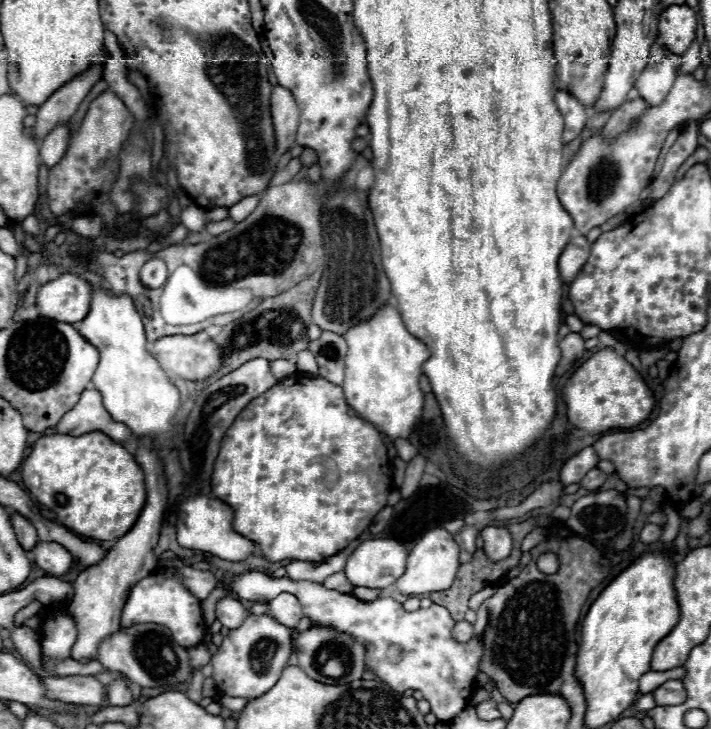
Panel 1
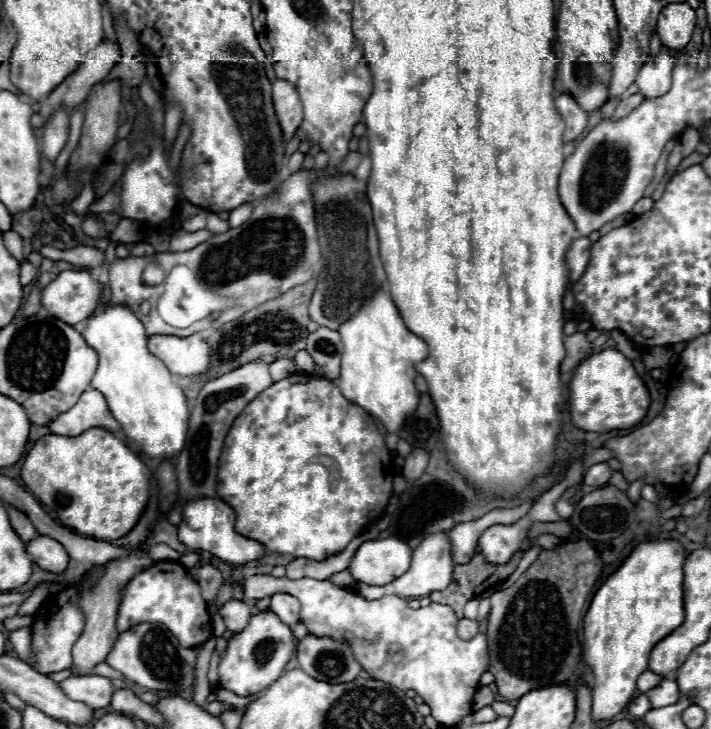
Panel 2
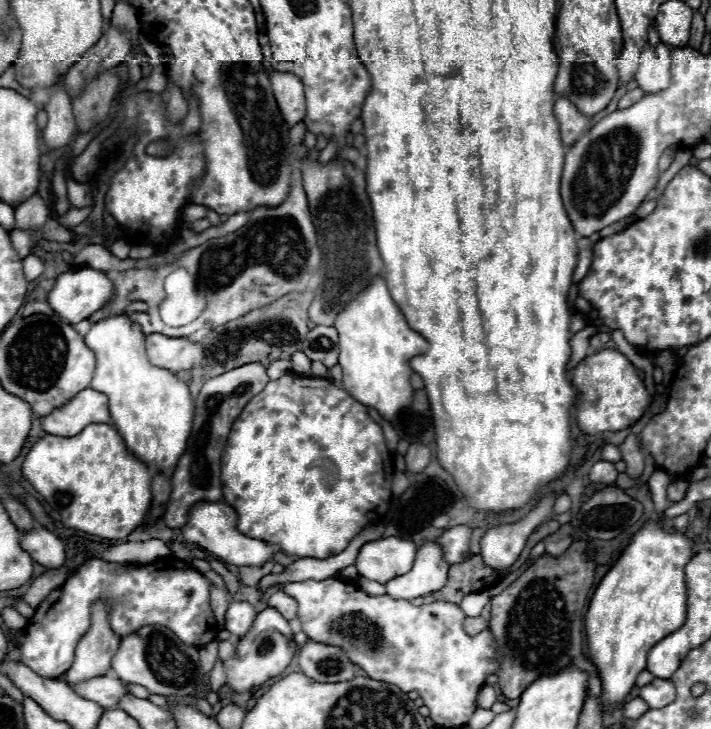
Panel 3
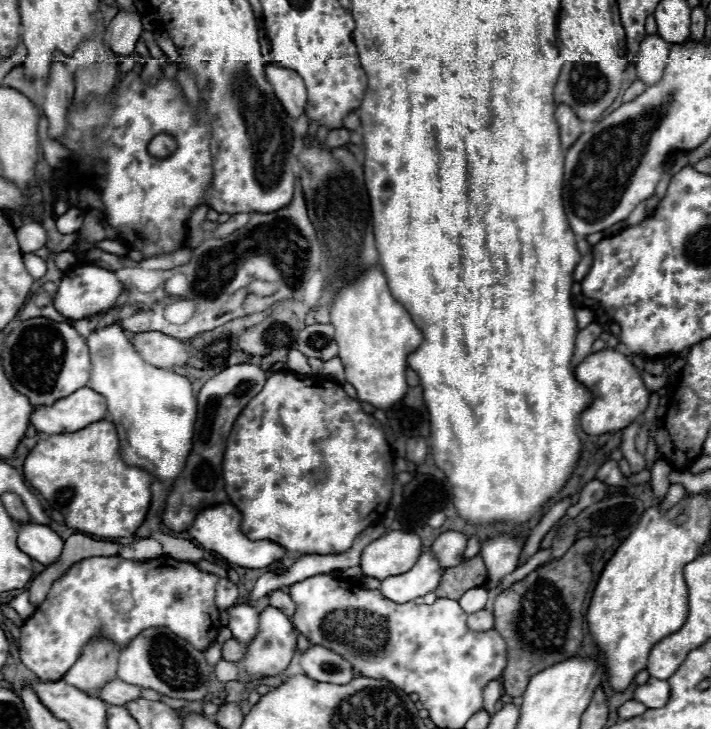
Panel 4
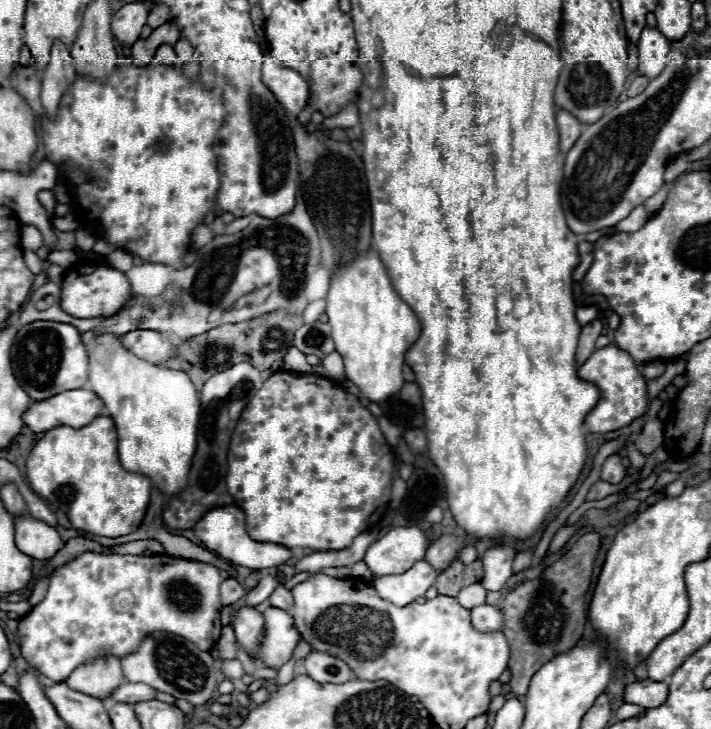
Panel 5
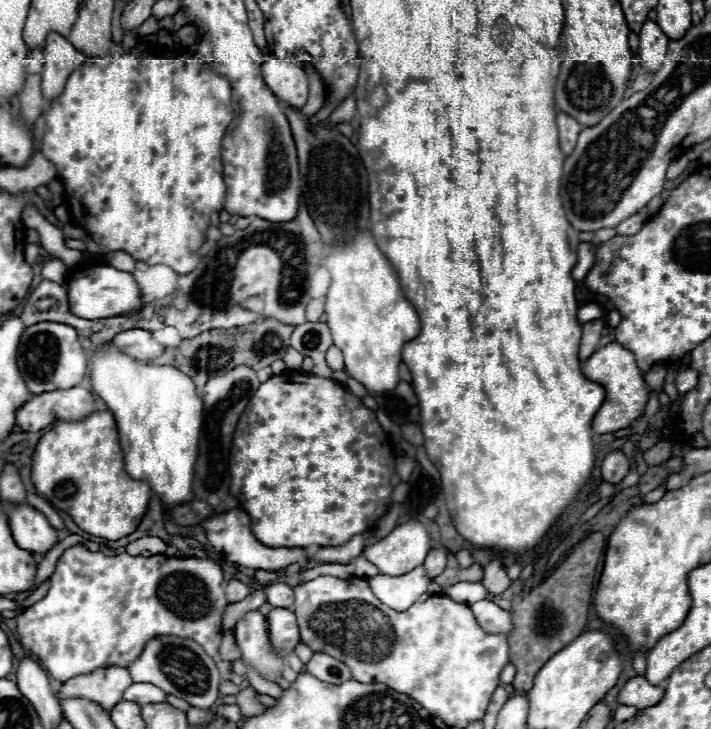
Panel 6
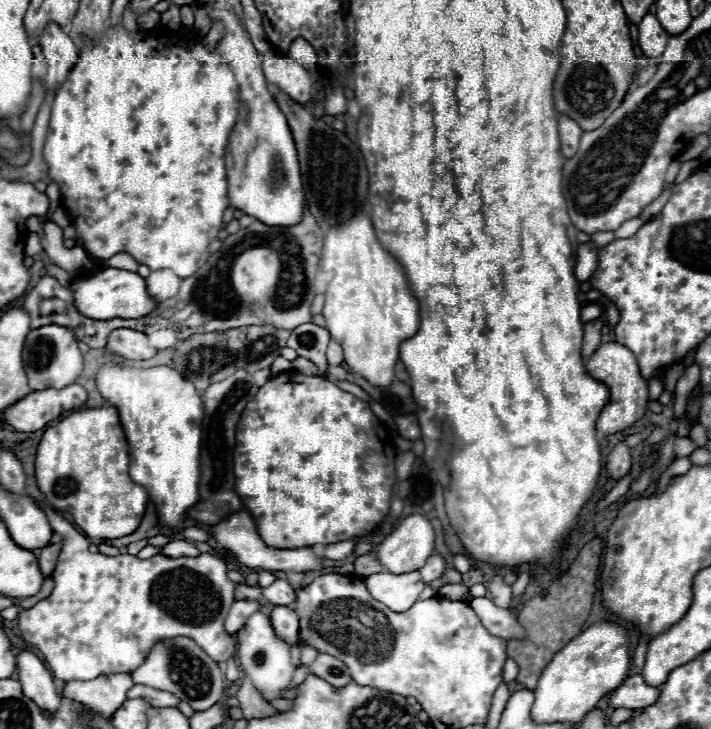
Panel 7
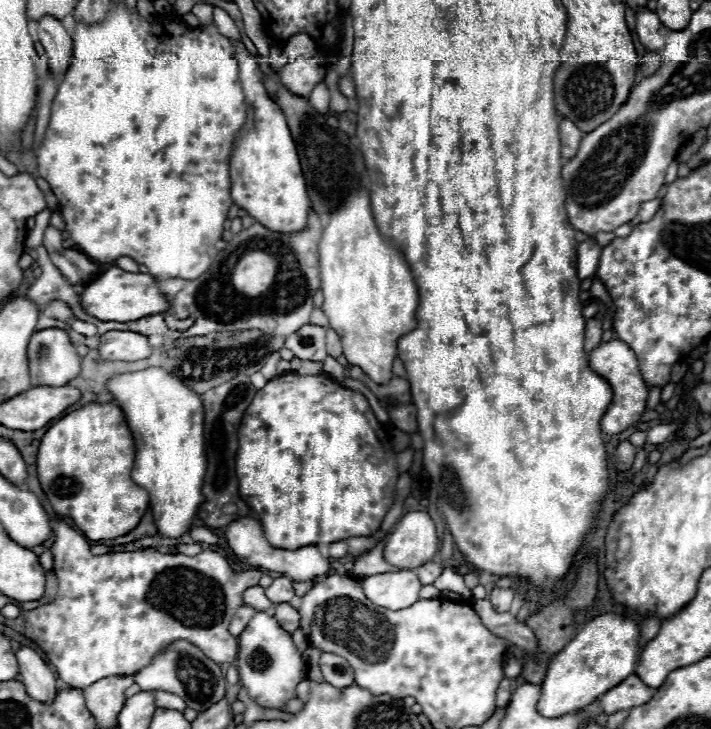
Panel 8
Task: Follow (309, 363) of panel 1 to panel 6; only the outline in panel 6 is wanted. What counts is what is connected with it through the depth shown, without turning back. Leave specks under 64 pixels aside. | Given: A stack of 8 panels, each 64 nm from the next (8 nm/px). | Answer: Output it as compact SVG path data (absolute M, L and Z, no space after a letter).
M288 348L284 354L284 362L286 362L288 370L298 370L302 366L302 360L304 360L304 356L300 352L296 352L294 348Z

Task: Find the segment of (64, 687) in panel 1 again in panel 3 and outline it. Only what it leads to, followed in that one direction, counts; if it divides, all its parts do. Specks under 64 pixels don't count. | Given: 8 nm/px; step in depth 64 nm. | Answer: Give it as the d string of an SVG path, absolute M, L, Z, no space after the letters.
M98 676L92 680L84 680L80 684L70 684L70 688L78 696L96 702L102 708L112 708L118 702L118 698L128 694L128 688L122 686L118 678L112 676Z

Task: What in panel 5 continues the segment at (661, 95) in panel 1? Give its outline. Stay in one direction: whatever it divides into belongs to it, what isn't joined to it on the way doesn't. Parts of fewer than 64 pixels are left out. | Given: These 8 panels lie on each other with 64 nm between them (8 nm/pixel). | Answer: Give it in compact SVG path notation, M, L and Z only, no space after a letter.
M644 28L638 42L638 52L640 52L638 72L642 76L646 76L648 80L660 76L668 60L668 44L670 42L656 28Z

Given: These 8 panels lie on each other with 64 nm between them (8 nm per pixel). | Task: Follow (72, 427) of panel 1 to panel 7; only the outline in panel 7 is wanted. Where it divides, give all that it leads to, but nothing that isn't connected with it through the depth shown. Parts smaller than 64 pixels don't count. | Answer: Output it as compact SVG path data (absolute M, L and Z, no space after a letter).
M72 384L62 390L36 390L26 398L18 400L4 412L4 422L18 432L36 432L44 428L48 422L84 408L88 402L88 392Z

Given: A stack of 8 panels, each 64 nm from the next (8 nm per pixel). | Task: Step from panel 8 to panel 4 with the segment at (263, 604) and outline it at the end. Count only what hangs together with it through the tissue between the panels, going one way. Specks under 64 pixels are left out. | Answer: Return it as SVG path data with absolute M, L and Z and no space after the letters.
M218 578L218 584L216 584L216 608L220 612L228 610L230 606L236 604L236 598L238 598L238 586L234 586L230 580L226 578Z

